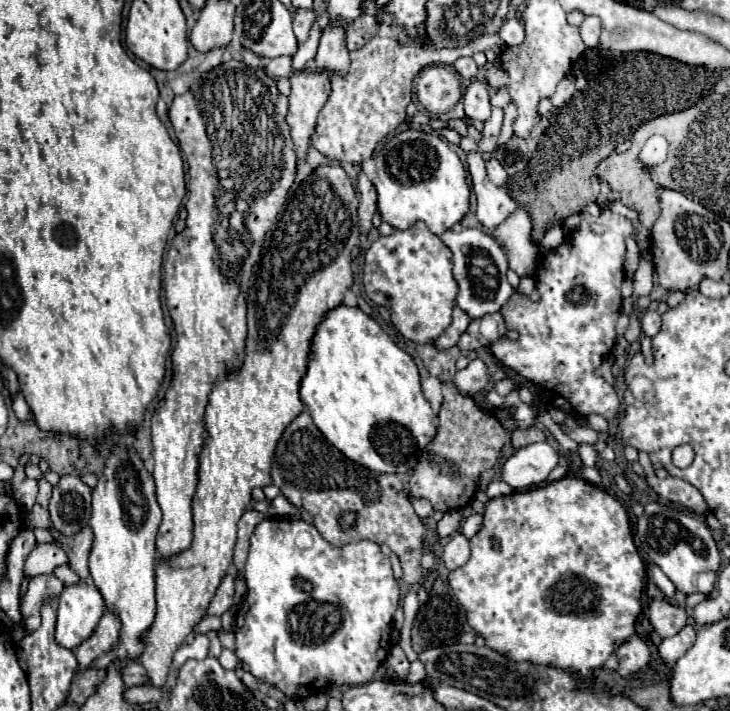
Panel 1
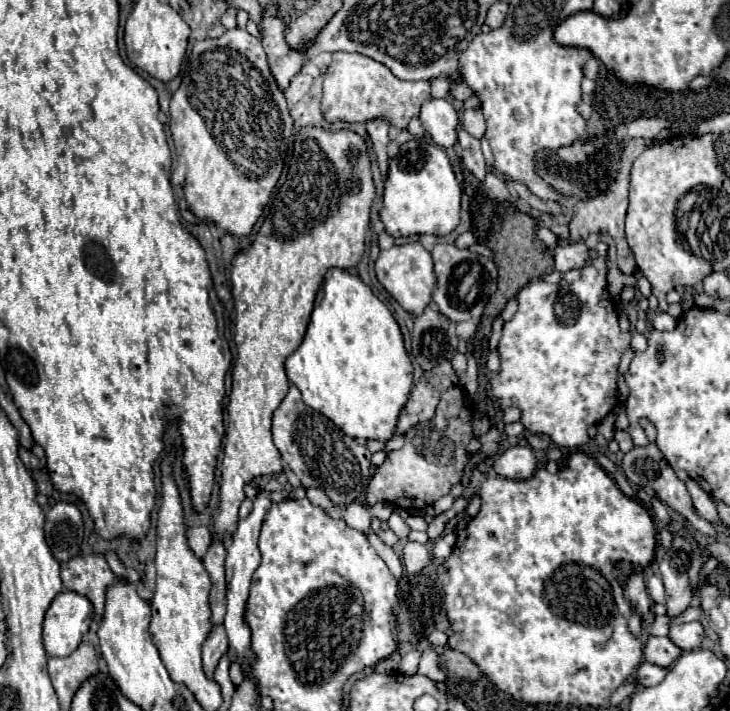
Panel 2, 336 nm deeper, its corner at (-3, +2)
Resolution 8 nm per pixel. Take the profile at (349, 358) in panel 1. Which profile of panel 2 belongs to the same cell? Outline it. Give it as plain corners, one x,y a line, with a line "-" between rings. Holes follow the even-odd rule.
331,267
325,275
323,297
311,313
311,321
303,343
285,361
287,377
303,395
303,401
329,417
343,433
355,439
389,441
395,431
401,407
409,399
413,385
413,367
403,347
403,335
391,311
373,295
371,287
359,275

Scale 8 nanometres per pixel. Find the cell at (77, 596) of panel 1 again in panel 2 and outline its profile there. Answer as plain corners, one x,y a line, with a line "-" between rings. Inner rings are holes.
61,591
45,611
43,621
43,647
49,657
71,655
83,635
89,631
93,615
93,605
87,597

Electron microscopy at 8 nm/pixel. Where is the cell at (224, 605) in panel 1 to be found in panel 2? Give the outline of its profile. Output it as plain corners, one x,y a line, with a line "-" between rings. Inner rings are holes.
215,625
205,639
201,647
201,657
203,657
203,671
207,677
213,677
213,671
221,659
221,655
227,651
227,633
223,625

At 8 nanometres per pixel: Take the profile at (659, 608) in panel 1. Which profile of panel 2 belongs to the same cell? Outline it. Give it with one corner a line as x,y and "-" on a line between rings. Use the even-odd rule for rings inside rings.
649,637
645,643
645,649
643,649
643,655
653,665
671,667
679,659
681,649
677,645
673,645
669,637

